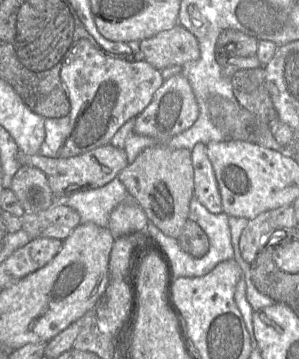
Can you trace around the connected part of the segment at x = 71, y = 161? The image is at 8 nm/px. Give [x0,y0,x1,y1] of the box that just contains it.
[17,144,129,203]

